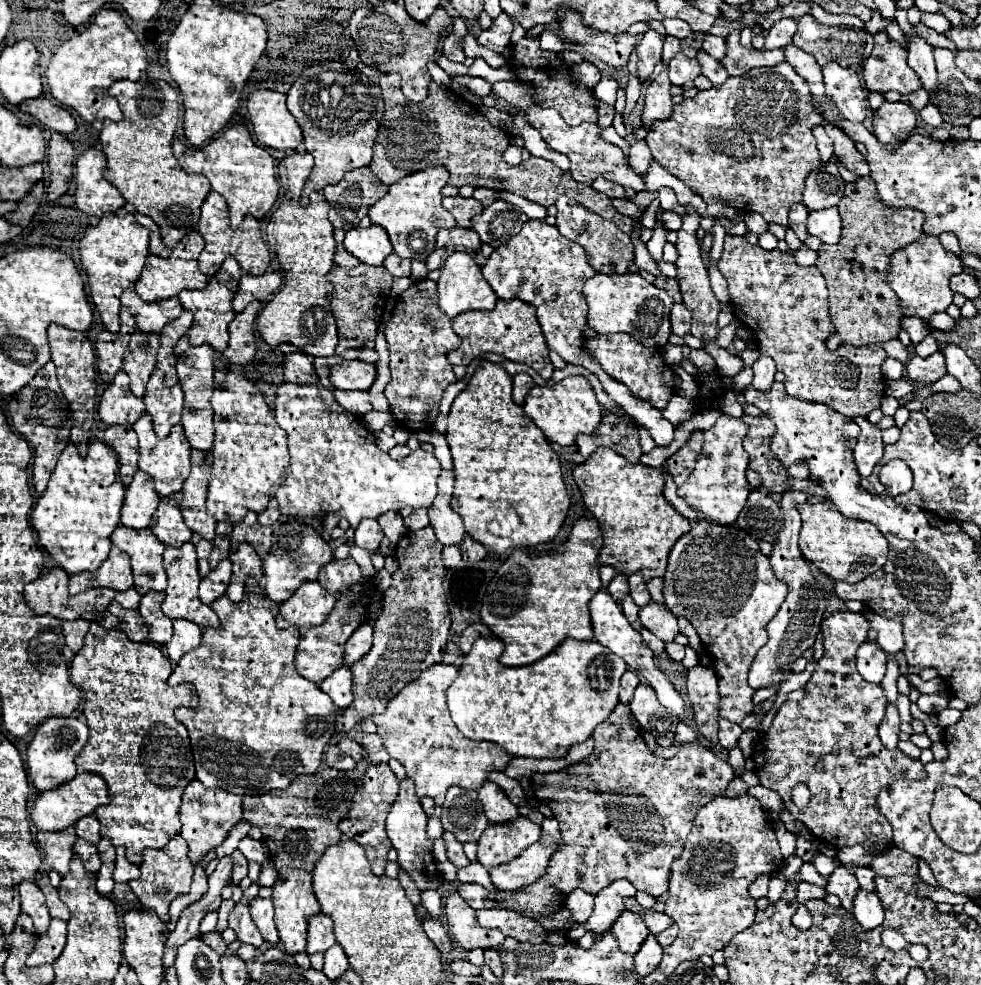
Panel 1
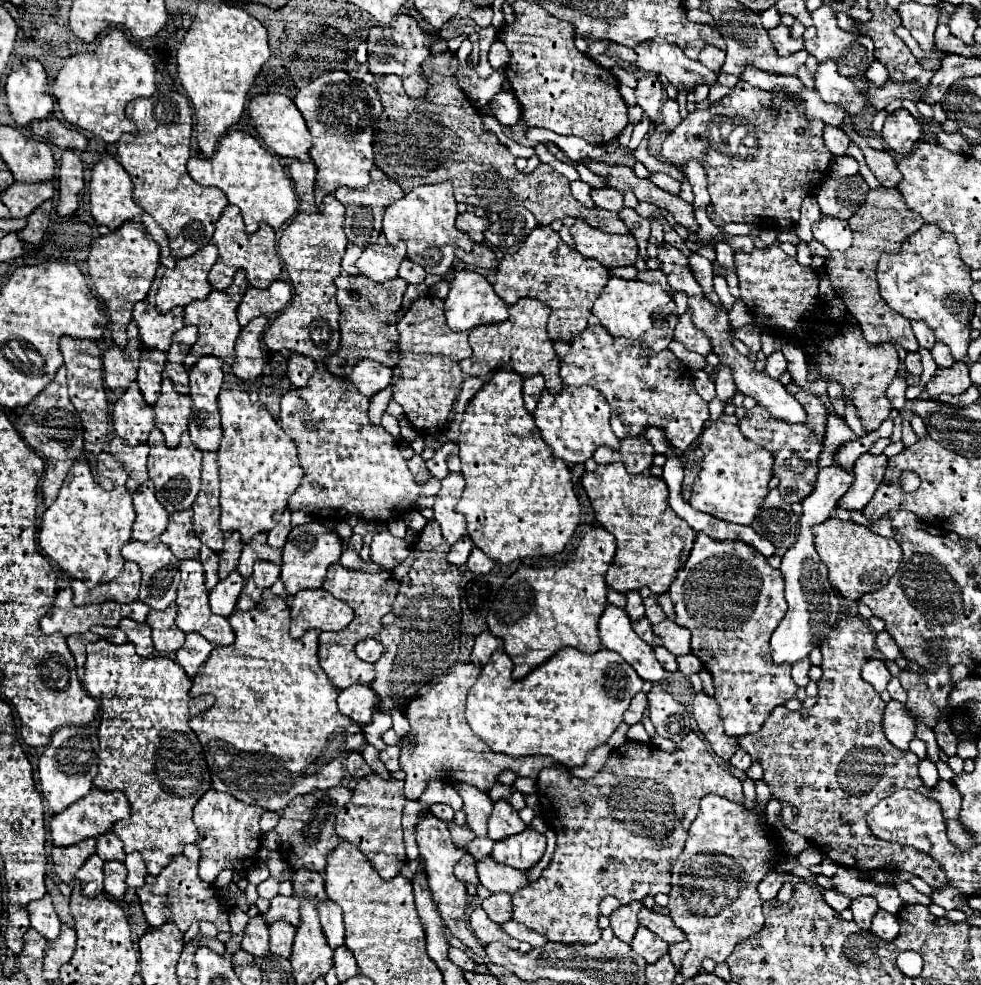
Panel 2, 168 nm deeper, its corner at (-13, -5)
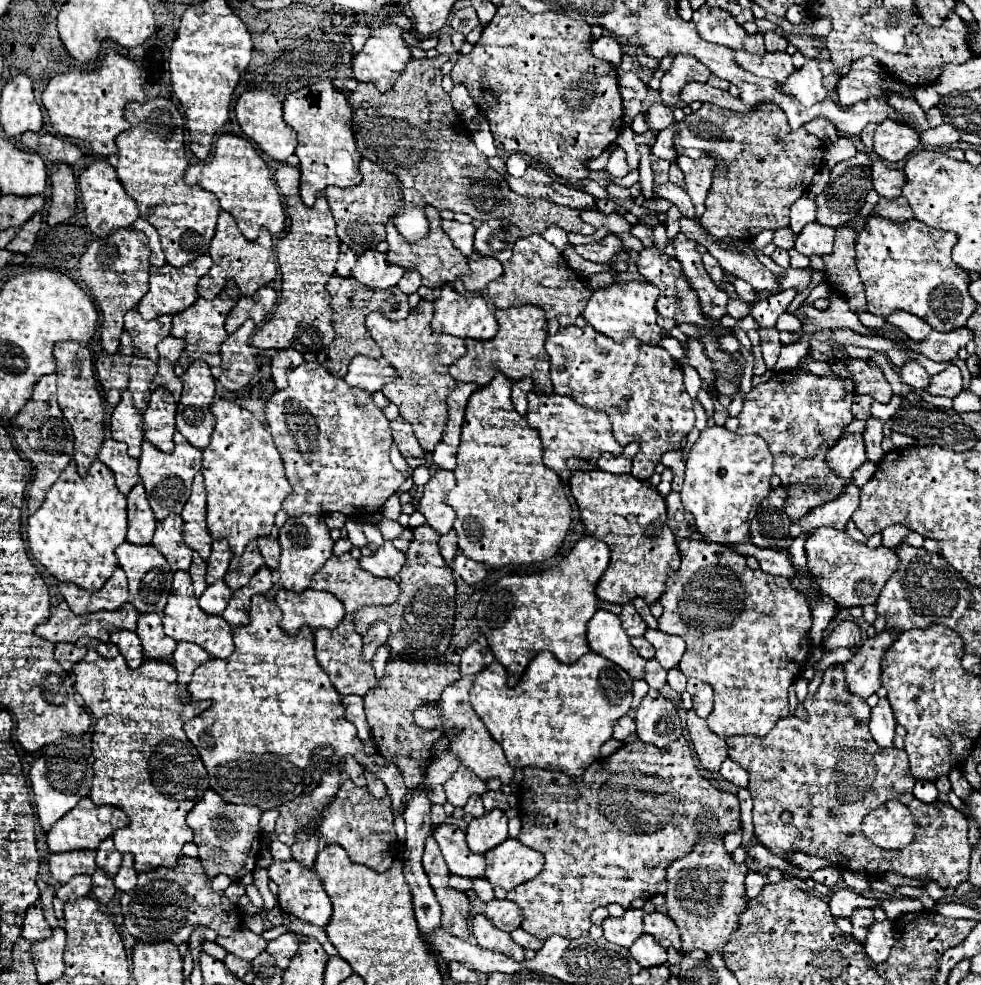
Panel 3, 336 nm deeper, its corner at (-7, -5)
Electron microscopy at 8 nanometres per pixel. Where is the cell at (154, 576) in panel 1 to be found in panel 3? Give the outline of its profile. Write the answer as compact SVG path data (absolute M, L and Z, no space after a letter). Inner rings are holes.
M122 543L116 547L116 559L118 565L126 571L128 585L130 585L130 603L140 611L140 613L160 613L166 607L170 589L172 589L172 569L162 557L162 553L152 547L152 545L132 545L132 543Z

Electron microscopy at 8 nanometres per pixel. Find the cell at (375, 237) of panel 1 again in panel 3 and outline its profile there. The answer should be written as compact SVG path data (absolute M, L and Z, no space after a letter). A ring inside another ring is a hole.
M368 249L358 255L356 267L352 269L352 277L370 289L388 289L396 285L402 275L404 269L400 265L388 263L386 255L378 253L376 249Z

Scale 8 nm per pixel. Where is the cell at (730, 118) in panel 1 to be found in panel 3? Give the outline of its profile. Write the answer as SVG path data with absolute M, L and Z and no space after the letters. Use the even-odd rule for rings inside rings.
M704 103L698 111L686 115L684 121L678 123L674 149L678 155L692 159L712 157L716 161L714 181L706 197L706 213L700 217L700 225L716 237L738 237L750 241L764 229L776 231L780 227L788 227L790 205L810 189L814 173L822 167L824 143L818 137L812 137L806 129L792 131L784 113L780 113L772 103L756 105L748 113L736 113L714 103Z

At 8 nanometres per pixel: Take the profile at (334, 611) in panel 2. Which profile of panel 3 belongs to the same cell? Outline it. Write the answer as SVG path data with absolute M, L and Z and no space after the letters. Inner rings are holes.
M280 589L276 593L276 603L284 613L280 627L288 635L294 635L302 625L310 629L336 629L344 619L342 601L328 591L306 589L304 593L292 593Z

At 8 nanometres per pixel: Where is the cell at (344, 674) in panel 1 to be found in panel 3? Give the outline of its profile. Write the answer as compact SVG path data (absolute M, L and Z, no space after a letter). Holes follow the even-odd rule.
M348 695L342 699L342 705L346 709L346 719L352 721L358 729L358 737L362 741L368 741L370 739L370 727L368 727L368 721L366 721L366 715L364 715L364 701L360 695Z

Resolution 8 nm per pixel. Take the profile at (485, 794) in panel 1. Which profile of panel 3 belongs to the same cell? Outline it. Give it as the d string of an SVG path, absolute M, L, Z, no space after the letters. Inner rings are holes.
M492 809L482 817L470 821L466 829L468 847L474 853L486 853L508 839L508 817L500 809Z

